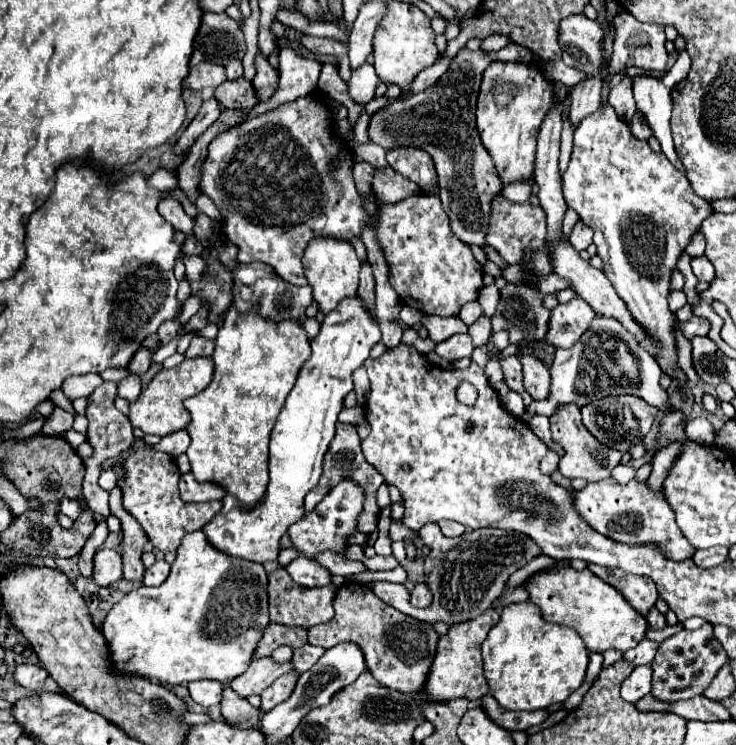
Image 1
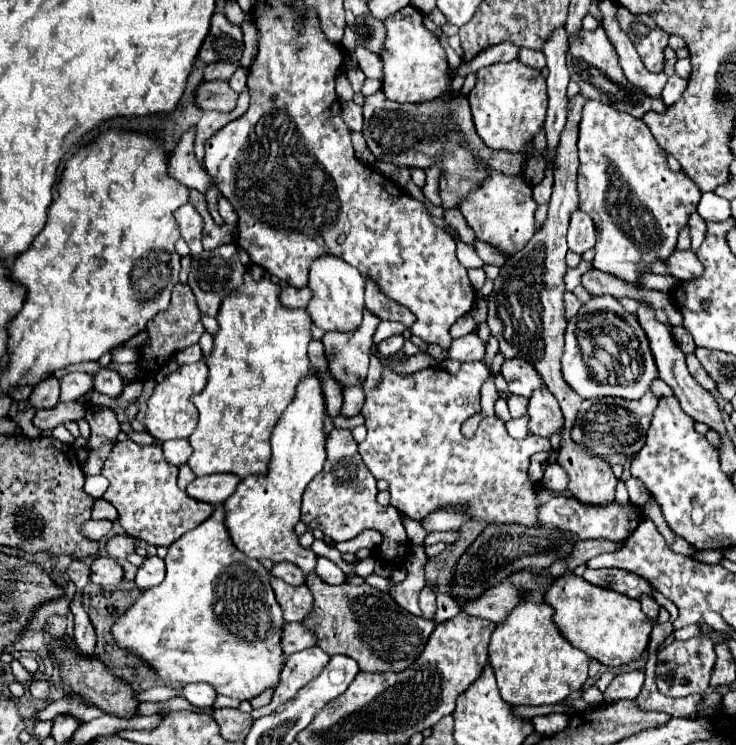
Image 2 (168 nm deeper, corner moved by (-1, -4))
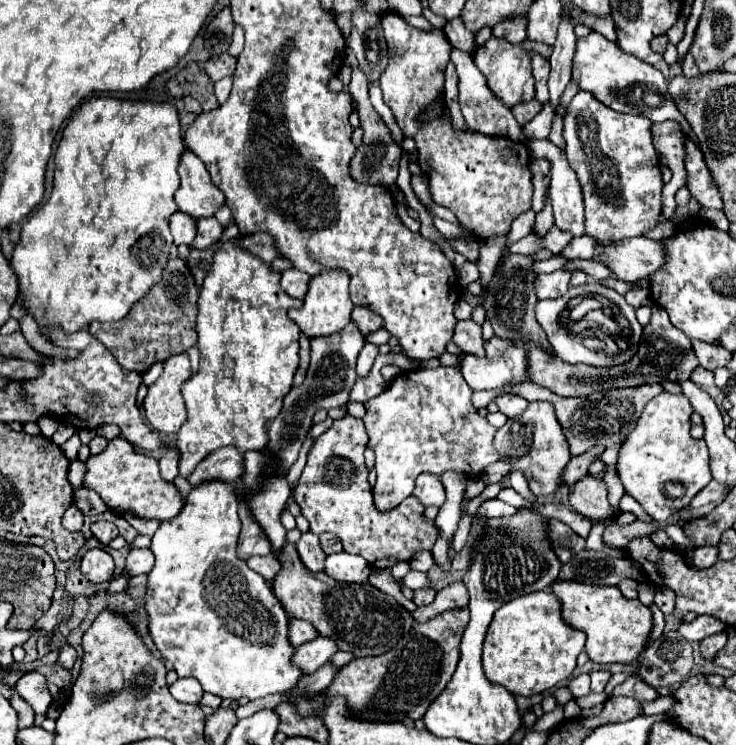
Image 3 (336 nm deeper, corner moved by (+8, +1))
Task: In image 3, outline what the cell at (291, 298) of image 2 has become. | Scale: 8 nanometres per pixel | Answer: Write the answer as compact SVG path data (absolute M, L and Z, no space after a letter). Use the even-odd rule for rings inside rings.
M286 270L282 272L282 280L280 280L280 286L294 298L304 298L306 292L308 292L308 282L310 282L310 274L304 274L302 270Z

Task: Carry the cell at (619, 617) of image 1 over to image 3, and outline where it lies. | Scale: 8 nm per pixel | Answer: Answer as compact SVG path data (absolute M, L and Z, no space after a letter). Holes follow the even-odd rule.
M556 580L552 592L562 604L562 616L570 626L586 634L586 652L598 664L632 664L648 644L652 632L652 610L638 598L624 598L616 586L588 586L568 580Z

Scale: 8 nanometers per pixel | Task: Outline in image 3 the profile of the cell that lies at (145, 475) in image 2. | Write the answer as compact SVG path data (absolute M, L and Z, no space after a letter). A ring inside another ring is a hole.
M114 438L108 442L108 448L96 456L90 456L84 474L84 488L96 490L102 500L112 508L128 508L142 518L156 518L160 522L174 518L184 506L184 498L174 484L168 484L160 478L158 460L132 452L132 444L124 438Z

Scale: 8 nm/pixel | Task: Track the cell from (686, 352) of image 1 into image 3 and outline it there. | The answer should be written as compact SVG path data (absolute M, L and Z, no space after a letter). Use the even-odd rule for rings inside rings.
M698 366L694 372L692 372L692 378L690 378L694 384L698 386L714 386L714 372L710 370L704 370L702 366Z

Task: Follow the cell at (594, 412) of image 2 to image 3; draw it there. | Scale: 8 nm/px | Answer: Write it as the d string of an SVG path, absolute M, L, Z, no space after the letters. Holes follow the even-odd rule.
M520 384L518 388L506 386L502 390L492 390L492 392L490 390L474 392L472 404L476 408L484 408L500 392L516 392L522 398L526 398L528 402L532 402L532 400L552 402L554 408L556 408L556 418L558 418L558 422L560 422L560 426L566 434L566 440L570 444L570 452L572 452L572 456L578 456L578 454L586 452L588 448L592 448L596 444L602 444L602 446L622 444L624 438L630 434L630 430L636 426L636 420L640 418L646 402L652 400L654 396L658 396L660 392L664 392L664 388L660 384L642 384L642 386L634 386L634 388L598 392L598 394L592 394L588 398L562 398L558 394L552 394L548 388L542 388L542 386L536 386L536 384Z

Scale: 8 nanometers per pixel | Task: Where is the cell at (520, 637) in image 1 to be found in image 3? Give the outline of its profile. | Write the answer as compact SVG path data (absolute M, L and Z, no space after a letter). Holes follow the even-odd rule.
M550 590L526 594L496 610L484 640L484 672L490 682L502 684L510 694L534 696L570 678L584 642L586 634L564 622L560 602Z

